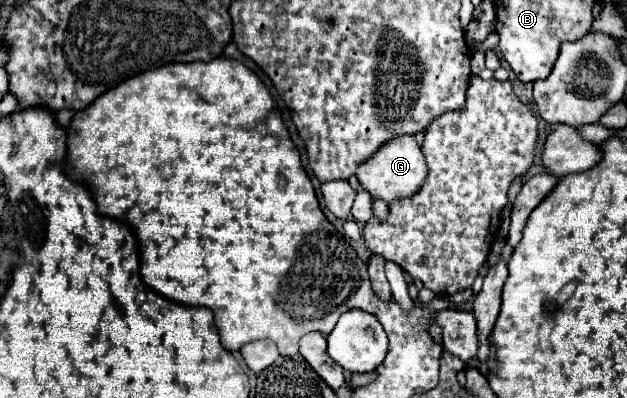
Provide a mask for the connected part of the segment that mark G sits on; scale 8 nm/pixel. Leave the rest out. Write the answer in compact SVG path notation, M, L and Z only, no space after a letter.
M399 136L387 140L375 154L371 154L365 162L361 162L355 176L373 198L381 198L387 204L391 204L393 200L407 198L419 192L419 184L423 184L427 176L427 162L413 136Z

